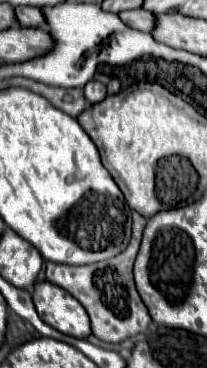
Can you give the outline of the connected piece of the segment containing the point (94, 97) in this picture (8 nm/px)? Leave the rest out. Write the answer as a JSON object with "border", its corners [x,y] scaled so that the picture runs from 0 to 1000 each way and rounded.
{"border":[[[435,220],[415,236],[406,236],[406,258],[425,269],[425,280],[483,280],[512,269],[512,236],[473,220]]]}

